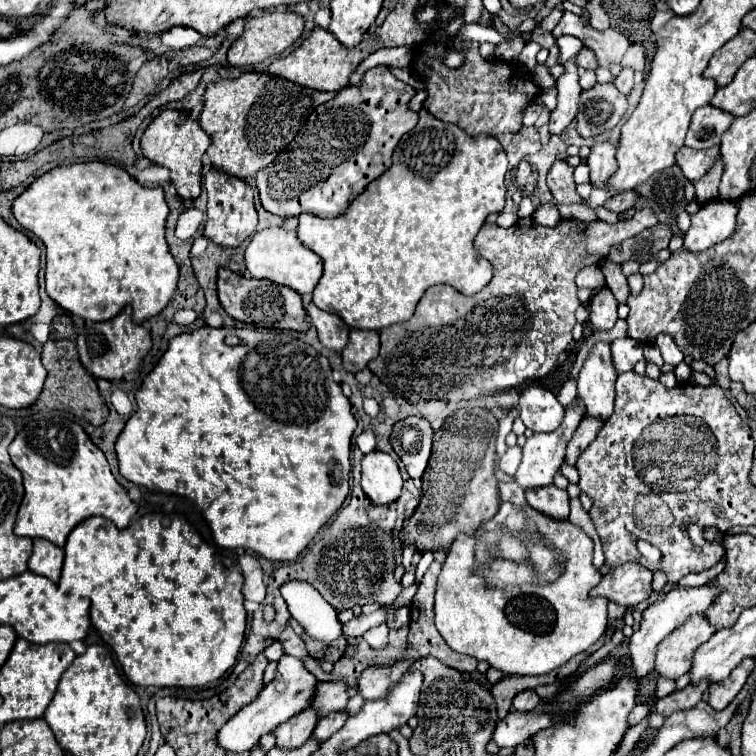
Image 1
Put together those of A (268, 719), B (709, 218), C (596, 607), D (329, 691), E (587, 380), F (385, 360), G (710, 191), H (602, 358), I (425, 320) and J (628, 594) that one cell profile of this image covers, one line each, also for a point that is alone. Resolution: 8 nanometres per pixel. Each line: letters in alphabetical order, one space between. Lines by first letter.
A
B
C
D
E H
F I
G
J

